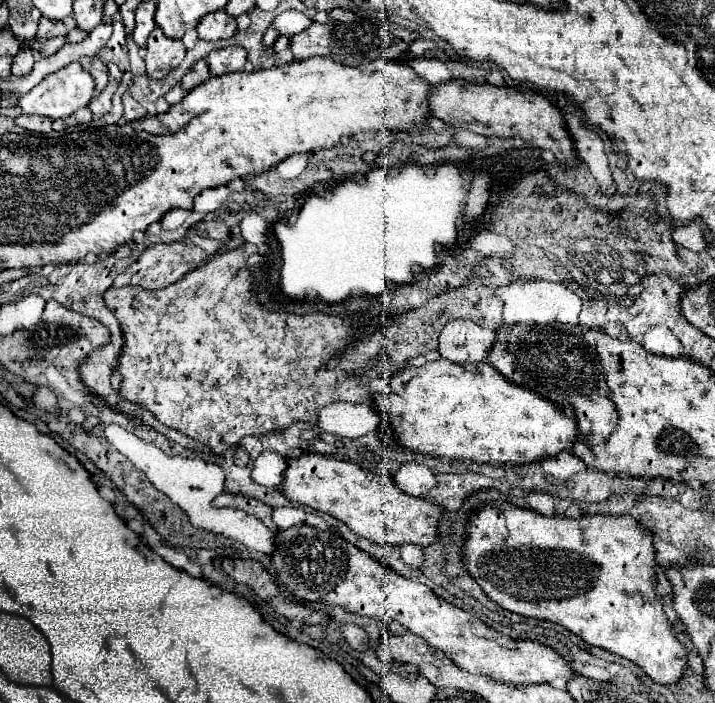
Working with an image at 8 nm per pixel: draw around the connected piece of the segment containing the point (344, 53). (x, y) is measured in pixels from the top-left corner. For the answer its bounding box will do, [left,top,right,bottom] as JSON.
[290,8,420,66]

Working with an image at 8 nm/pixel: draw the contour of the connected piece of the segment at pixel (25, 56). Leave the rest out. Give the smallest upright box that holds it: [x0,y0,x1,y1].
[12,50,34,76]

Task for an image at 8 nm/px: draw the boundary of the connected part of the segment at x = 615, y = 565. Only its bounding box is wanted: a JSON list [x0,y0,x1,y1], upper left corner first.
[462,502,688,686]

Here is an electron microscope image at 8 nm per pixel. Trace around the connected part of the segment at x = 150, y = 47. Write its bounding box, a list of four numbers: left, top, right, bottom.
[146,28,186,80]

